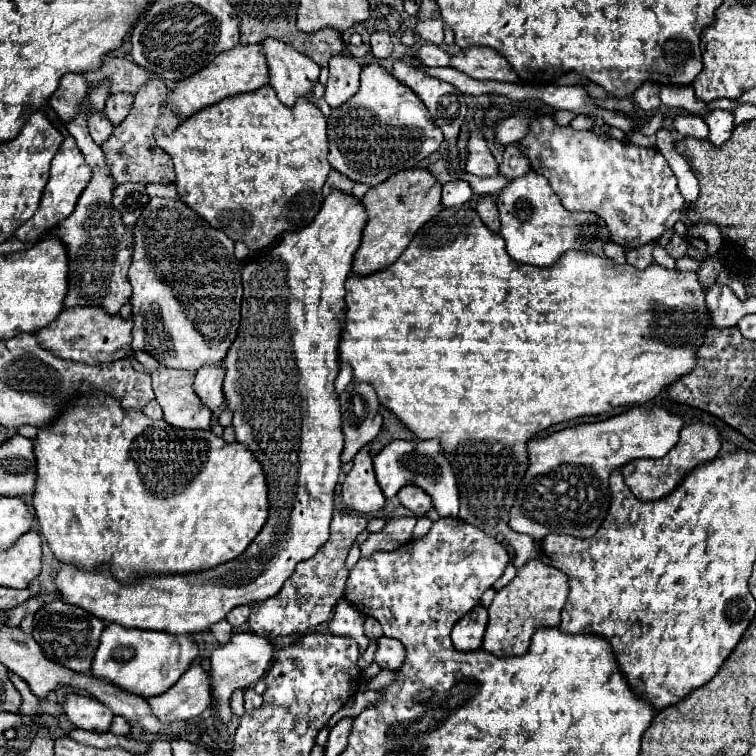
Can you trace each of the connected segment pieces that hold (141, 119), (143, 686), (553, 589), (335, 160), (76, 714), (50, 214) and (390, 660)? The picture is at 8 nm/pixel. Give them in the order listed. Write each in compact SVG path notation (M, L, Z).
M150 79L150 83L146 83L146 87L140 87L140 91L136 93L130 115L120 125L116 125L112 135L102 143L102 151L106 155L116 185L128 181L144 185L146 183L168 185L174 181L174 165L170 161L170 155L162 151L152 137L156 127L164 129L166 133L172 133L172 129L180 125L180 113L168 105L168 93L170 89L162 79Z
M108 623L100 637L100 647L94 655L90 673L112 681L134 695L152 697L170 689L196 657L198 647L190 635L164 635L164 631L126 629L118 623Z
M532 559L528 561L524 567L520 567L516 571L516 577L496 593L492 605L488 607L488 615L490 615L490 621L488 621L488 627L486 627L486 635L484 635L484 645L482 649L496 655L496 657L504 657L506 655L506 649L512 651L512 655L524 655L530 647L530 639L534 635L534 631L538 627L558 627L560 625L560 611L566 603L566 597L568 597L568 579L566 575L560 571L560 569L554 569L546 563L542 563L540 559Z
M368 63L362 67L358 93L348 103L332 109L328 117L328 141L332 169L356 183L374 187L390 175L430 157L442 143L442 131L410 87L378 63Z
M68 695L64 701L66 717L78 727L94 733L106 733L112 725L112 711L104 707L98 699L84 695Z
M68 135L58 153L54 155L52 159L52 169L50 169L50 179L46 183L46 189L44 189L44 195L42 195L42 201L40 201L40 207L38 211L32 215L30 221L26 221L24 225L20 225L16 229L16 237L22 239L22 241L38 241L40 235L44 235L46 229L52 229L58 221L66 219L74 207L76 207L76 201L80 197L80 193L84 191L84 187L88 185L88 181L92 179L92 169L86 165L84 161L84 155L82 151L76 147L76 141L72 139L72 135Z
M380 637L378 639L378 649L374 653L374 663L380 669L392 669L396 671L402 663L404 663L406 651L400 645L398 639L390 639L390 637Z

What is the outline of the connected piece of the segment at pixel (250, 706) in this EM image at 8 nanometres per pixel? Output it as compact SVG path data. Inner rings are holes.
M248 687L246 691L244 691L244 707L246 707L246 711L254 711L254 709L258 709L262 705L262 697L252 689L252 687Z

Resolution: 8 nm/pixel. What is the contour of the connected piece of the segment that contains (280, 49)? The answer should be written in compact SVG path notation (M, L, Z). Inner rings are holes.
M270 37L262 41L262 51L270 67L270 87L274 87L286 107L294 107L298 99L310 97L320 73L312 59Z

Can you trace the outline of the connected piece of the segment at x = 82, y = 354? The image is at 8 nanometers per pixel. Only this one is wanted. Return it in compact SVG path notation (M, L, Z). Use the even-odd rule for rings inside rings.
M74 307L74 309L62 309L58 319L40 329L36 337L48 351L52 351L60 359L96 365L124 359L134 353L130 347L132 327L134 327L132 317L122 319L120 315L108 315L104 307Z

